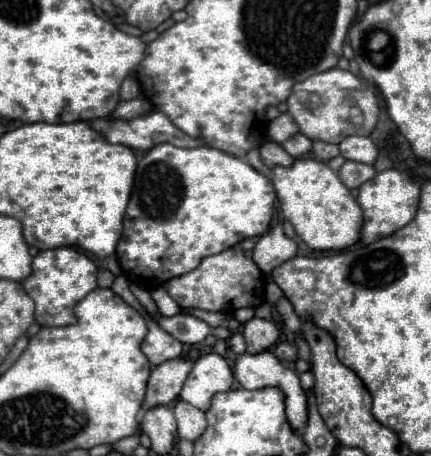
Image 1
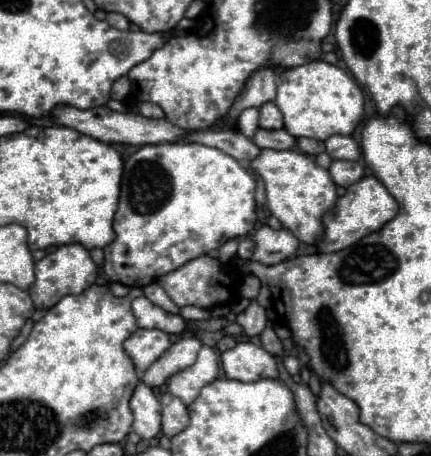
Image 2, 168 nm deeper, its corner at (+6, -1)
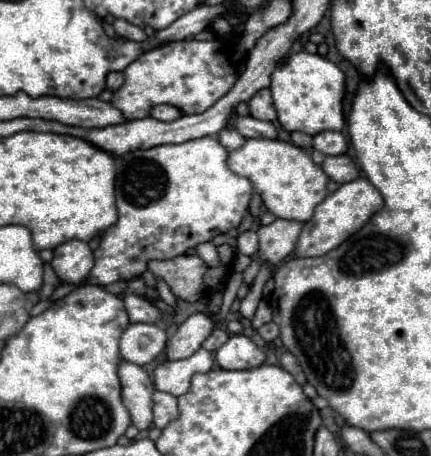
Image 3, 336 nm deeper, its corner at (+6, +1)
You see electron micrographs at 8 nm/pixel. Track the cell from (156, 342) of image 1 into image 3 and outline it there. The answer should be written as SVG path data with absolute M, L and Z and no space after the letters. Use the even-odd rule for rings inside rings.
M130 324L120 338L120 354L124 360L146 366L166 348L166 330L156 324Z

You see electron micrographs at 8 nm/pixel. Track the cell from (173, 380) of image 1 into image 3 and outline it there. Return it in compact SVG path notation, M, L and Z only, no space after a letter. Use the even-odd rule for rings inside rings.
M192 314L172 336L166 348L168 360L184 360L190 358L196 350L202 348L202 342L210 336L214 322L206 314Z

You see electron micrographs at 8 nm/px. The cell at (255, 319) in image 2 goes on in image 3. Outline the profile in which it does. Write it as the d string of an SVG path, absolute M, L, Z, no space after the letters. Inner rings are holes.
M264 264L264 266L260 268L258 276L254 278L254 282L252 282L252 286L250 286L246 298L242 300L242 306L240 306L240 314L242 314L242 318L246 318L246 320L252 320L252 318L254 318L256 308L258 308L258 302L260 302L260 298L262 298L264 282L268 280L268 276L270 276L270 272L268 272L268 266Z

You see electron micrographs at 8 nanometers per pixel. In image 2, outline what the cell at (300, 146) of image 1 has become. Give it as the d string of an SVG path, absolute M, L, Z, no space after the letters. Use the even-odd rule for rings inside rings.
M258 128L256 134L254 134L254 144L258 148L288 150L288 148L294 148L296 138L290 136L284 128L282 130L264 130L264 128Z

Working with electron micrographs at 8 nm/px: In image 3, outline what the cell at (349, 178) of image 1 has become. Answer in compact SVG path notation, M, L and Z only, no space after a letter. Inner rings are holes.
M342 154L342 156L326 156L326 160L322 162L322 168L338 184L352 182L352 180L356 180L360 176L358 166L354 164L354 160L348 154Z

